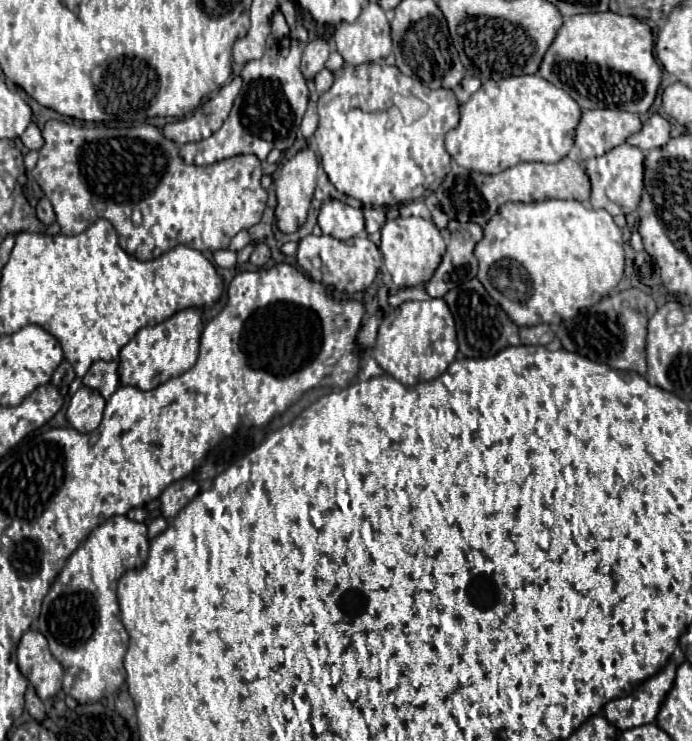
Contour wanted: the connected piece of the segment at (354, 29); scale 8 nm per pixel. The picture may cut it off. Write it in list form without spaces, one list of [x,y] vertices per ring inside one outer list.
[[[368,3],[354,23],[340,23],[336,33],[336,51],[350,65],[380,61],[390,55],[390,23],[380,5]]]

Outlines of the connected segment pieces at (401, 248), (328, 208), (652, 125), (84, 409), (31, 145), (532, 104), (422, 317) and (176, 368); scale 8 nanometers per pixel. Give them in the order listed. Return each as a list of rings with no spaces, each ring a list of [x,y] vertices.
[[[398,217],[386,221],[382,227],[380,251],[384,253],[384,265],[392,275],[396,287],[422,287],[434,275],[434,269],[438,269],[442,253],[446,251],[446,243],[432,221],[426,221],[422,217]]]
[[[336,199],[324,201],[320,207],[318,215],[318,225],[322,233],[328,233],[336,239],[352,239],[356,235],[362,235],[366,225],[364,225],[364,215],[360,209],[354,209],[346,203],[340,203]]]
[[[652,115],[638,133],[634,133],[626,139],[626,143],[634,145],[642,151],[650,151],[650,149],[656,149],[656,147],[662,147],[668,143],[668,139],[670,139],[668,131],[670,131],[670,123],[660,115]]]
[[[80,387],[68,405],[66,419],[76,431],[90,433],[100,425],[102,413],[104,413],[102,395],[96,389]]]
[[[30,123],[28,125],[28,129],[22,133],[22,143],[28,147],[28,149],[32,149],[32,151],[40,151],[42,149],[42,145],[44,145],[44,137],[42,137],[42,131],[38,129],[38,125],[36,123]]]
[[[536,73],[506,77],[502,81],[484,81],[482,87],[472,93],[464,105],[460,105],[460,125],[446,135],[446,151],[460,167],[488,175],[500,173],[522,161],[558,163],[574,145],[574,131],[580,115],[578,103],[566,91],[554,87]]]
[[[444,299],[406,301],[385,315],[379,330],[374,359],[378,365],[402,385],[438,379],[454,361],[458,351],[454,317]]]
[[[188,307],[174,313],[170,319],[144,327],[136,337],[120,351],[120,381],[122,385],[134,385],[142,391],[154,389],[168,377],[178,377],[190,369],[198,359],[198,333],[202,333],[202,309]]]

